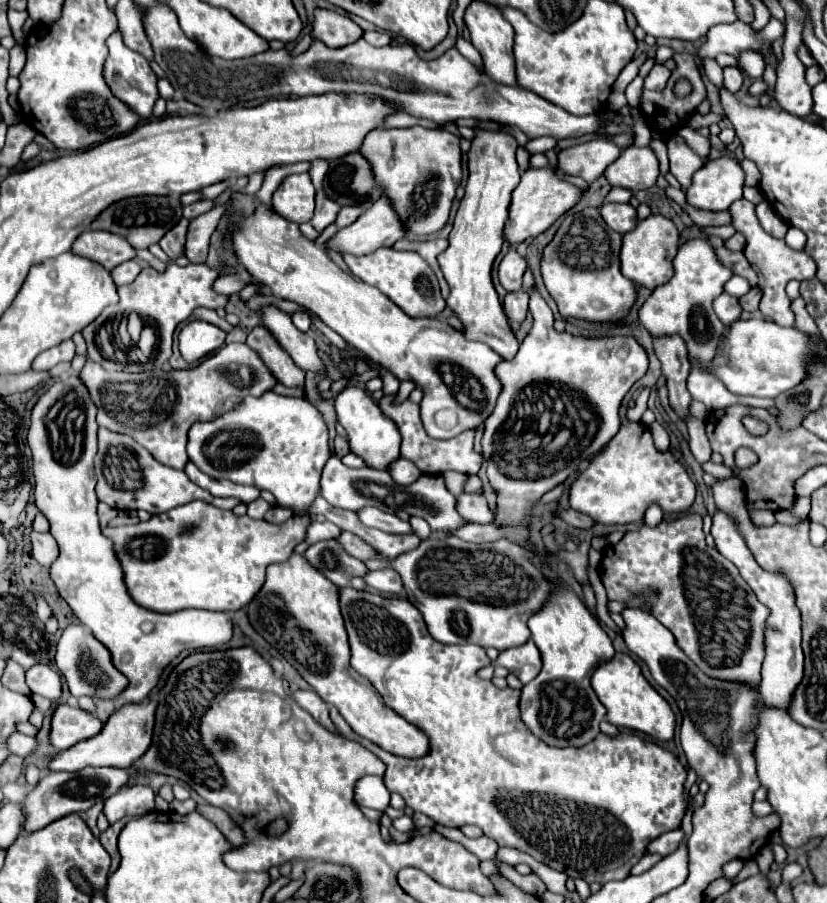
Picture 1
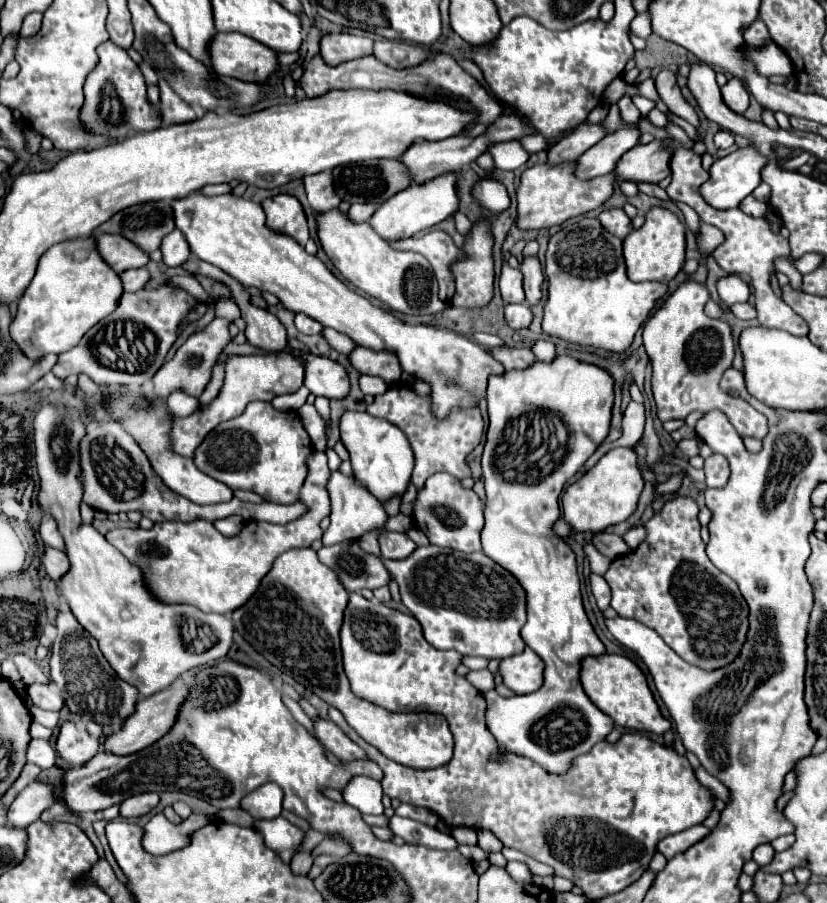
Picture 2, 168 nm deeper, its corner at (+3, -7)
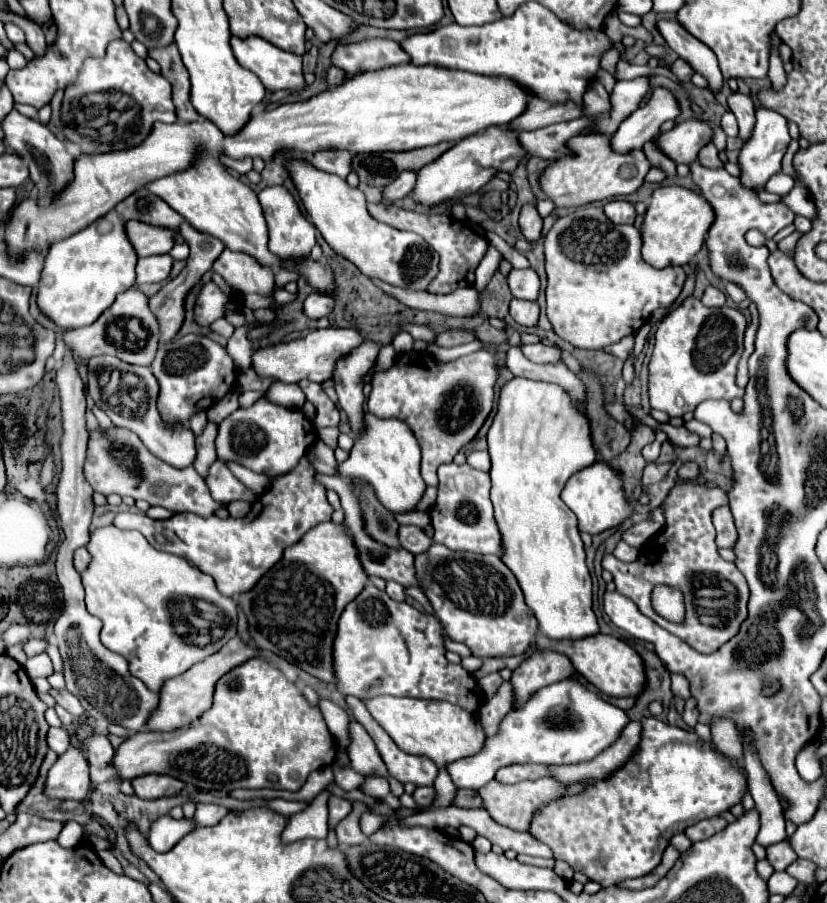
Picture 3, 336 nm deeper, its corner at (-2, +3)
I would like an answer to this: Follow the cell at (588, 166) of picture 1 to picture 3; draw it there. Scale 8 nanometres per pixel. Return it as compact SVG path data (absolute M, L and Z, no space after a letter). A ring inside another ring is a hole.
M654 88L648 102L632 112L612 134L612 148L618 152L642 148L650 138L654 138L666 120L676 120L680 116L678 98L666 88Z

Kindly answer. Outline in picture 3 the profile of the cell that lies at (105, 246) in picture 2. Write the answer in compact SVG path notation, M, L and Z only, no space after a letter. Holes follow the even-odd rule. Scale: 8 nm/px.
M130 220L126 224L126 232L138 256L166 254L172 250L176 242L176 230L166 230L162 226L150 226L138 220Z

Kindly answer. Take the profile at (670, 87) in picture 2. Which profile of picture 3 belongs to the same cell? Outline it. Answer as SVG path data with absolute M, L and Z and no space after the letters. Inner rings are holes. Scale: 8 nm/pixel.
M678 58L678 60L672 64L672 72L674 72L680 80L690 80L690 78L692 78L692 74L694 74L692 66L690 66L688 62L684 62L682 58Z

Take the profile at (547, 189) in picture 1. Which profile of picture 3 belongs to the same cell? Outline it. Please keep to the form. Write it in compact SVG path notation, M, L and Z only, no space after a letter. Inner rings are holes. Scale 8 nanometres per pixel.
M576 136L568 144L574 150L574 156L552 162L552 166L544 172L540 184L548 198L558 206L584 206L596 200L606 200L614 196L634 194L652 168L644 150L630 150L626 154L618 154L610 150L610 136Z

